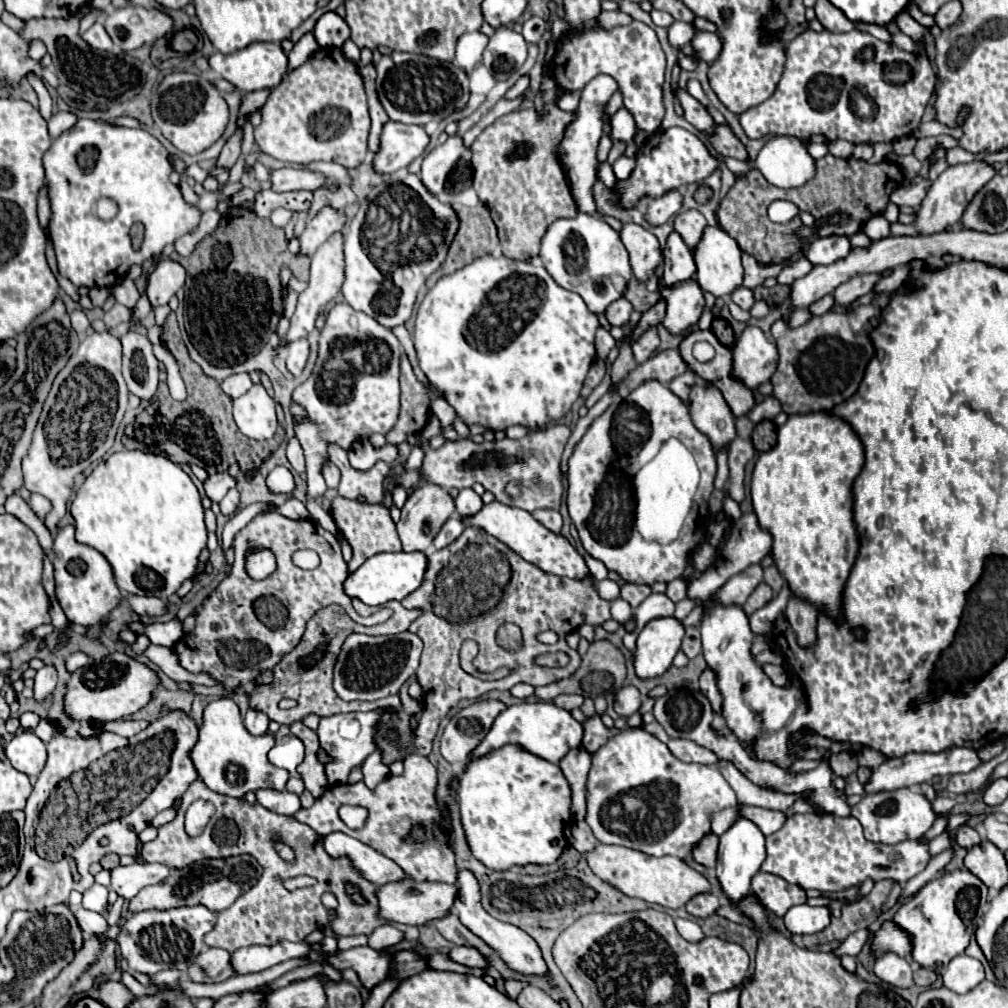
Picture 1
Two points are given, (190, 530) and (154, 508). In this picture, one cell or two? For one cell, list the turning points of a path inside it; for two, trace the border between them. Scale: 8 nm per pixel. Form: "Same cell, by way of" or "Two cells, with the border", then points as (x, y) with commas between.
Same cell, by way of (174, 513)

